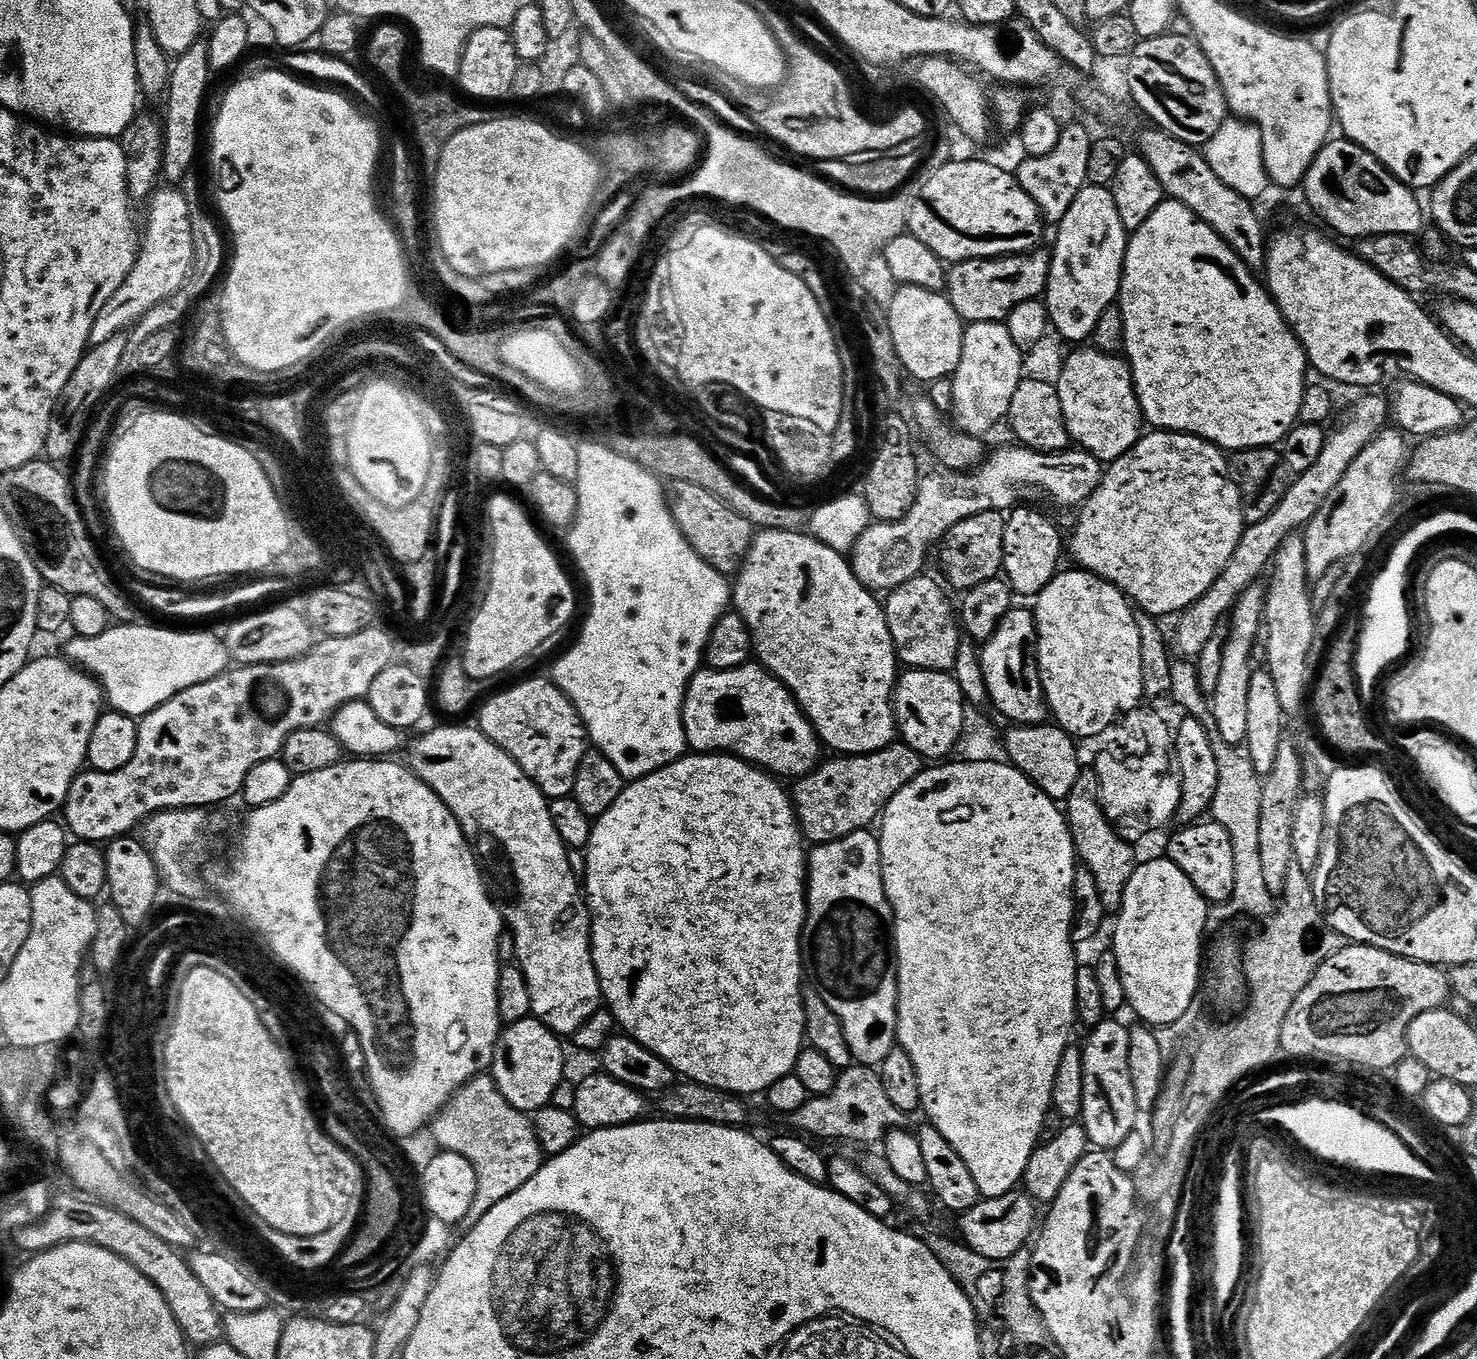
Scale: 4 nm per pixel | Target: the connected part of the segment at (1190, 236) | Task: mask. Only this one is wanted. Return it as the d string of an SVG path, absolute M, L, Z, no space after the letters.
M1165 199L1158 210L1154 210L1154 214L1150 214L1150 218L1142 222L1140 229L1131 233L1124 259L1124 276L1120 279L1118 307L1124 319L1124 352L1128 365L1132 368L1132 384L1136 388L1136 397L1140 399L1143 419L1147 423L1149 420L1153 429L1189 432L1192 436L1200 436L1233 453L1241 452L1244 448L1270 448L1279 445L1284 435L1296 427L1302 410L1302 394L1310 380L1308 356L1267 287L1261 281L1259 284L1252 276L1255 276L1253 269L1245 266L1231 246L1214 229L1206 226L1202 218L1198 218L1177 200Z

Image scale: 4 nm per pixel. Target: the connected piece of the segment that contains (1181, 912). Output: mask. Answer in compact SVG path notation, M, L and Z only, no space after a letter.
M1161 858L1148 860L1145 864L1144 861L1137 863L1124 891L1120 911L1115 917L1116 933L1112 936L1110 948L1116 954L1118 970L1122 974L1127 1007L1132 1007L1144 1019L1141 1021L1145 1025L1179 1025L1190 1006L1196 1003L1202 984L1202 949L1205 947L1204 927L1208 924L1208 908L1209 901L1172 860Z

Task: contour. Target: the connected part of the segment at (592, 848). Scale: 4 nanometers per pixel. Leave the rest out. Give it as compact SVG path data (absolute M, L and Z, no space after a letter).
M702 752L699 754L685 754L680 760L659 769L649 776L639 780L633 780L625 787L624 793L606 810L606 814L595 817L590 834L590 842L586 849L588 861L586 862L586 874L582 877L586 885L586 903L592 918L592 961L596 967L596 973L600 979L600 994L603 1003L609 1012L614 1014L617 1025L627 1035L633 1036L639 1044L646 1046L658 1058L662 1058L675 1070L684 1080L692 1080L702 1086L714 1086L718 1090L734 1092L737 1096L752 1098L755 1092L767 1093L778 1078L786 1078L793 1075L798 1062L798 1054L806 1046L806 1014L804 1013L804 994L802 989L806 984L806 973L804 971L804 950L802 941L804 939L804 923L808 913L808 852L804 833L800 831L800 824L796 821L796 808L792 804L792 798L787 787L783 788L781 781L773 776L771 772L765 772L754 764L748 764L736 756L730 756L723 752Z

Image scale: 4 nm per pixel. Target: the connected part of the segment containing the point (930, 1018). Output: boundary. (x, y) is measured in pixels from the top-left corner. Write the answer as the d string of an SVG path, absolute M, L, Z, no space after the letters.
M974 762L968 767L944 768L944 771L937 771L933 766L925 767L915 778L908 783L898 794L894 794L891 802L885 806L882 819L878 824L878 835L880 838L880 861L882 862L882 878L884 879L884 889L888 895L888 901L892 907L892 919L894 921L894 955L896 957L896 981L898 982L898 1002L896 1003L896 1034L899 1047L910 1054L910 1059L914 1061L914 1070L918 1070L918 1086L922 1086L923 1115L932 1123L935 1128L958 1150L958 1158L966 1162L970 1174L974 1177L981 1197L998 1198L1007 1192L1017 1191L1018 1185L1023 1181L1024 1171L1034 1154L1034 1150L1040 1144L1042 1134L1042 1122L1048 1112L1053 1111L1052 1095L1054 1094L1054 1078L1058 1074L1058 1062L1062 1062L1062 1054L1068 1047L1072 1036L1072 1027L1077 1027L1076 1019L1076 991L1074 982L1076 981L1076 961L1077 949L1072 943L1072 918L1074 915L1074 901L1072 891L1074 890L1074 878L1078 867L1078 857L1076 847L1072 841L1072 835L1068 829L1068 822L1061 805L1052 800L1044 791L1035 784L1026 774L1022 774L1012 765L1011 762L999 764L998 762Z

